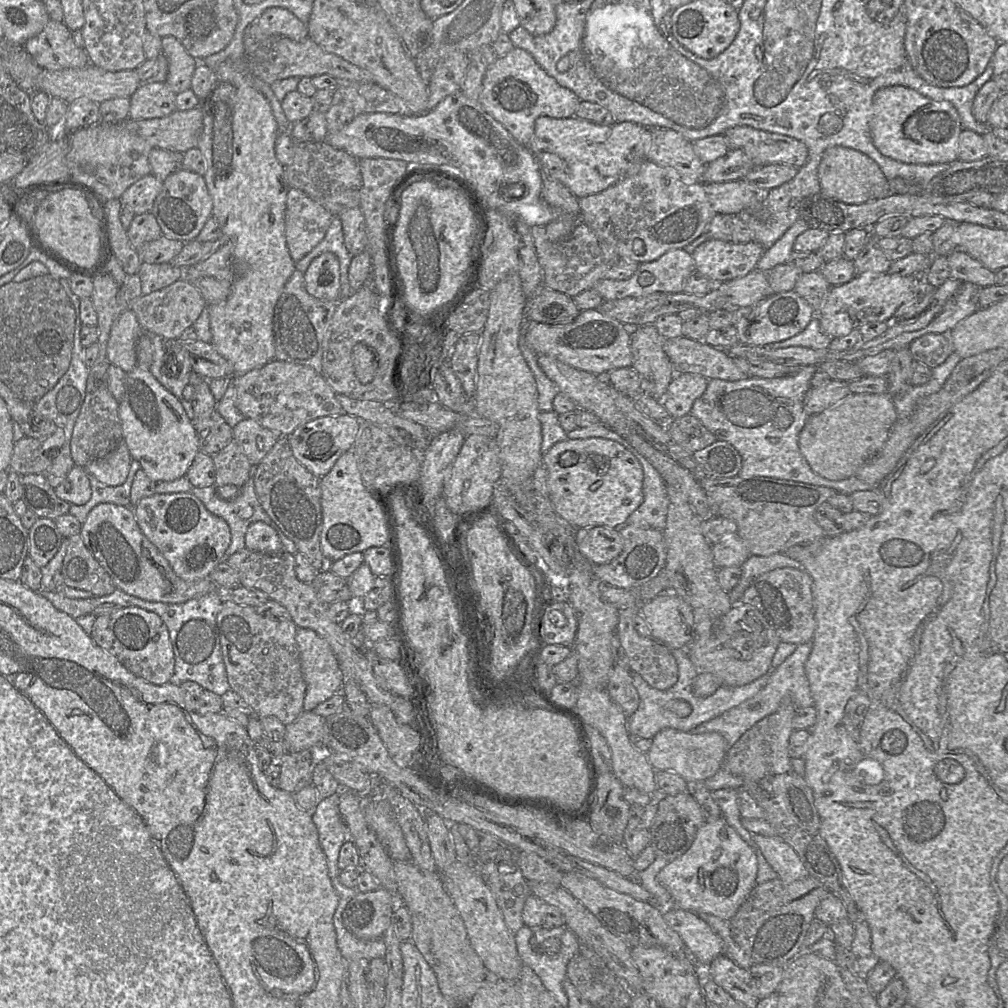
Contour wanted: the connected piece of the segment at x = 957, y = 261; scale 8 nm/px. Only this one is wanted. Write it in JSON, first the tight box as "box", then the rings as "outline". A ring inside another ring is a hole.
{"box":[947,250,995,288],"outline":[[[953,250],[947,256],[950,278],[969,282],[986,288],[995,285],[995,272],[989,270],[978,260],[963,250]]]}

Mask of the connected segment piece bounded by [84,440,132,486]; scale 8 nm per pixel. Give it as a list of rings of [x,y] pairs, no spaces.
[[[122,440],[107,456],[90,462],[84,468],[87,474],[93,475],[101,483],[119,486],[127,478],[131,460],[125,441]]]

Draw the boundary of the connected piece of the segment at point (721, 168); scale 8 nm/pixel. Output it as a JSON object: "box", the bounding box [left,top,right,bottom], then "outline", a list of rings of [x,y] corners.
{"box":[703,149,755,182],"outline":[[[741,149],[728,151],[725,155],[705,165],[703,182],[726,182],[745,177],[755,166]]]}

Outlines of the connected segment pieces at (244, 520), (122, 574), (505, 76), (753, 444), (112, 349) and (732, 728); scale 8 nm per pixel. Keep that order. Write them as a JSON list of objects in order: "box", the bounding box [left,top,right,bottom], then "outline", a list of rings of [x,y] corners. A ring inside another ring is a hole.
[{"box":[191,465,298,561],"outline":[[[252,465],[249,471],[249,478],[246,481],[246,483],[240,487],[240,492],[239,495],[234,498],[233,500],[224,500],[220,498],[217,495],[216,488],[215,486],[212,487],[207,487],[207,488],[196,488],[193,487],[191,490],[191,493],[197,497],[205,506],[205,508],[212,514],[222,518],[229,526],[230,533],[231,533],[231,542],[230,545],[228,546],[224,556],[223,556],[223,561],[227,561],[227,559],[234,554],[235,552],[246,548],[245,547],[245,534],[248,529],[248,527],[258,521],[262,521],[272,527],[276,533],[278,534],[284,551],[289,552],[293,555],[295,555],[298,550],[294,542],[289,539],[279,528],[279,526],[269,517],[269,515],[266,513],[266,511],[262,508],[256,491],[254,487],[254,477],[256,474],[258,465]]]},{"box":[79,503,218,604],"outline":[[[111,503],[96,505],[87,515],[79,534],[86,548],[108,573],[116,588],[128,595],[146,601],[180,604],[217,591],[218,586],[209,578],[197,581],[185,581],[178,577],[169,562],[140,530],[132,507],[119,506]]]},{"box":[478,48,581,150],"outline":[[[514,48],[506,55],[497,57],[487,69],[478,101],[490,116],[528,150],[538,117],[573,117],[581,102],[571,90],[560,86],[548,75],[531,54],[520,48]]]},{"box":[690,365,871,496],"outline":[[[808,365],[800,368],[793,375],[778,378],[747,377],[738,381],[711,379],[704,394],[694,402],[690,414],[696,417],[716,437],[716,440],[730,443],[739,452],[742,467],[738,475],[743,478],[763,476],[792,480],[829,487],[836,493],[849,496],[856,491],[871,490],[870,485],[864,485],[861,482],[829,480],[815,474],[799,449],[798,437],[809,418],[804,410],[803,402],[806,393],[811,388],[810,382],[816,370],[817,366]]]},{"box":[107,308,142,373],"outline":[[[128,308],[114,322],[107,343],[110,365],[121,368],[125,373],[137,365],[136,344],[142,330],[133,311]]]},{"box":[689,641,814,749],"outline":[[[812,641],[798,645],[795,651],[779,667],[772,669],[768,683],[754,697],[726,711],[722,715],[698,725],[689,732],[695,734],[718,732],[725,738],[729,749],[755,723],[774,713],[778,709],[780,701],[784,696],[791,696],[797,709],[813,706],[814,700],[805,672],[805,664],[811,650]]]}]

